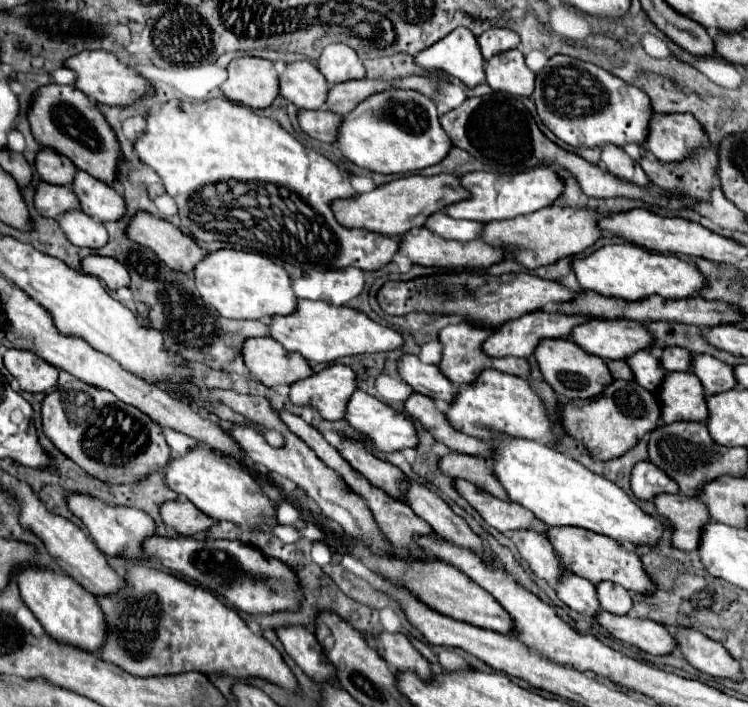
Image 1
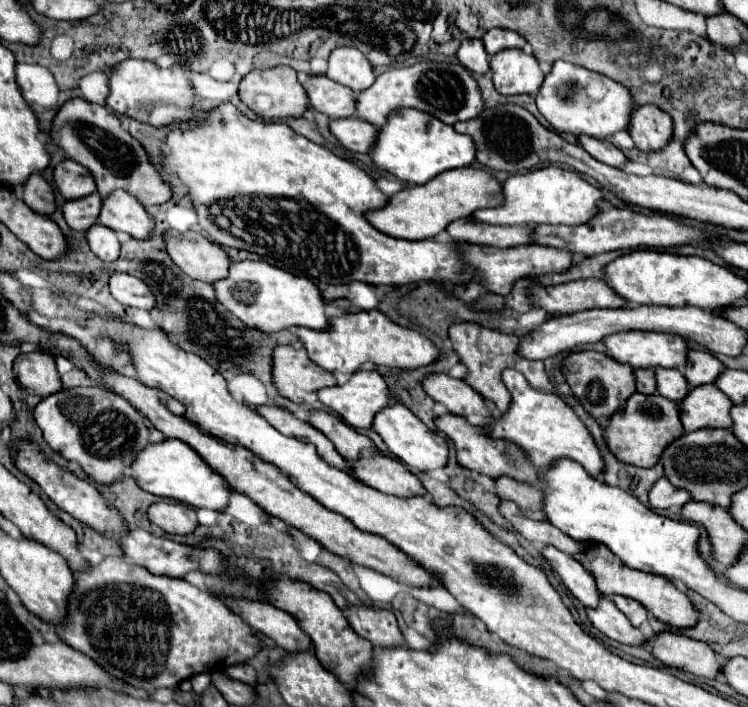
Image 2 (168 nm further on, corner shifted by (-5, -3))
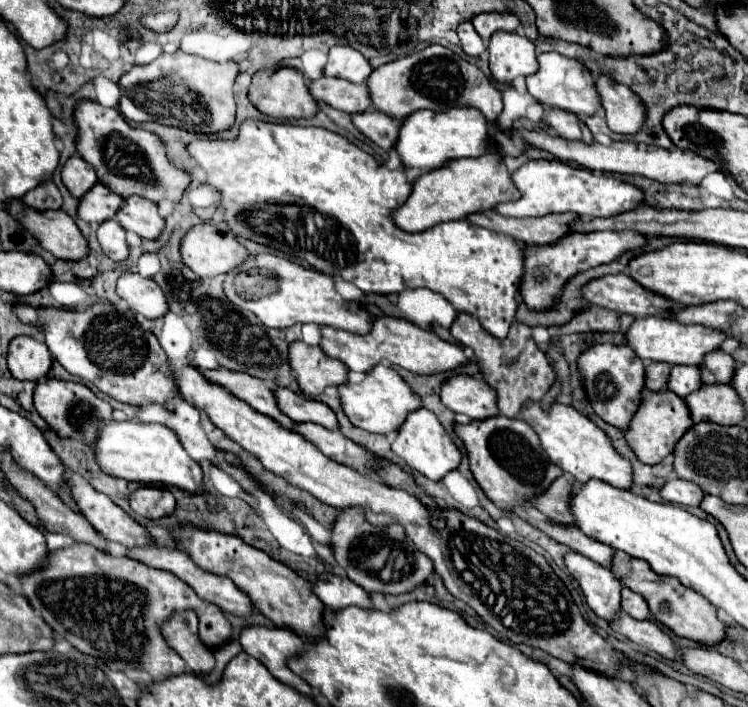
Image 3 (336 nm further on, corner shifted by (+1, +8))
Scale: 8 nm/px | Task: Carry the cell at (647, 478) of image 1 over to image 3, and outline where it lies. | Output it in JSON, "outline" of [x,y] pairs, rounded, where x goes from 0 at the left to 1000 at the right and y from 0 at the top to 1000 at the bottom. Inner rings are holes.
{"outline":[[[894,679],[886,690],[884,690],[884,704],[900,713],[913,713],[913,716],[934,716],[940,707],[943,696],[937,696],[937,690],[926,682],[916,682],[916,679]]]}

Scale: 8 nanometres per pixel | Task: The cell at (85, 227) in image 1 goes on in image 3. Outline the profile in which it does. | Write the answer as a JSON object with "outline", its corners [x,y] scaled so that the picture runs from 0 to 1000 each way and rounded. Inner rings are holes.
{"outline":[[[146,311],[138,314],[130,322],[130,337],[132,345],[138,351],[138,356],[154,368],[154,371],[164,371],[172,362],[172,345],[170,345],[170,328],[164,320],[159,320],[156,311]]]}

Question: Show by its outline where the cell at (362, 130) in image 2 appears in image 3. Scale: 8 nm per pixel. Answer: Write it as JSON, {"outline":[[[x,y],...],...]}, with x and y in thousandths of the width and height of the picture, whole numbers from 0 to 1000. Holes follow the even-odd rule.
{"outline":[[[491,156],[483,161],[472,164],[472,175],[491,192],[496,195],[507,209],[512,212],[523,212],[531,204],[531,192],[533,192],[533,181],[536,181],[536,170],[528,170],[523,164],[517,164],[515,158],[507,156]]]}

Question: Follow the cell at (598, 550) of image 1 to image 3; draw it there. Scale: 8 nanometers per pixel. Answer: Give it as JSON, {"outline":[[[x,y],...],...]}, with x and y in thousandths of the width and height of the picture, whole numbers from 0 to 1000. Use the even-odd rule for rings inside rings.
{"outline":[[[825,781],[825,798],[820,798],[817,806],[838,832],[857,840],[865,849],[873,874],[878,880],[889,883],[905,900],[926,905],[945,917],[956,914],[972,902],[972,883],[967,877],[961,877],[959,863],[948,854],[948,849],[943,849],[937,840],[916,832],[913,826],[908,826],[905,820],[900,820],[894,815],[881,815],[878,809],[873,809],[873,803],[862,792],[852,792],[852,789],[836,786],[833,781]]]}

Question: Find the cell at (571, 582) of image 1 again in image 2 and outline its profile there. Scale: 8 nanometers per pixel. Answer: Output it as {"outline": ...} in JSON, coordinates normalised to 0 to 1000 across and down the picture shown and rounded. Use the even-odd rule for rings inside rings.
{"outline":[[[801,842],[801,856],[795,861],[785,859],[785,873],[806,898],[828,909],[862,912],[865,907],[865,901],[860,901],[854,890],[838,881],[838,873],[822,859],[822,853],[811,842]]]}

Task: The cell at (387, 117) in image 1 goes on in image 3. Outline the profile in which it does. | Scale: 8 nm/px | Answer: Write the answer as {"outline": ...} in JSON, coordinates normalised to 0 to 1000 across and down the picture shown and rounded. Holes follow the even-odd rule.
{"outline":[[[619,150],[603,153],[598,158],[563,156],[544,164],[536,178],[536,201],[531,198],[528,212],[539,223],[539,235],[544,238],[592,238],[603,226],[632,223],[648,212],[648,198],[654,195],[651,170],[643,164],[638,153]]]}

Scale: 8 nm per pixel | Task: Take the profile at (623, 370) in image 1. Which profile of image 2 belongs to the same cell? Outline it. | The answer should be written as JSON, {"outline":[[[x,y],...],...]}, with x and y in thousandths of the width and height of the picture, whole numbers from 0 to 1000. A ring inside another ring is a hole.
{"outline":[[[852,522],[849,525],[849,539],[852,539],[852,553],[873,559],[876,556],[876,533],[870,522]]]}

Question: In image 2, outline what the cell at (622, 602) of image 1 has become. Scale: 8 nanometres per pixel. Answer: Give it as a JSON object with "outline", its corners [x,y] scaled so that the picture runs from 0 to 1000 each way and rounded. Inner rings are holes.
{"outline":[[[820,842],[817,847],[825,856],[825,861],[844,878],[846,887],[854,887],[868,873],[865,861],[849,847],[841,847],[841,844],[833,844],[833,842]]]}

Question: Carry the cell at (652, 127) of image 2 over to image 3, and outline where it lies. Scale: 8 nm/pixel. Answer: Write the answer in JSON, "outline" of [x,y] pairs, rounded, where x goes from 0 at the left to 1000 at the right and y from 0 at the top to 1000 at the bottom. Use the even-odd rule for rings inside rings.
{"outline":[[[809,105],[795,113],[795,124],[803,139],[803,153],[809,158],[814,181],[828,190],[852,187],[862,164],[862,153],[857,141],[852,141],[852,133],[846,133],[844,124],[822,116]]]}

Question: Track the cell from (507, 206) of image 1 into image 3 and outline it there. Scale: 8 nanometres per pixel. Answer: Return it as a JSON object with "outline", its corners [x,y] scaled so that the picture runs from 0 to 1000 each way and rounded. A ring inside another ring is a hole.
{"outline":[[[707,226],[686,246],[689,263],[697,269],[697,283],[667,289],[662,297],[672,306],[731,306],[731,303],[750,303],[750,300],[769,300],[774,306],[798,308],[798,306],[822,306],[830,300],[849,297],[862,289],[862,274],[838,260],[833,255],[793,246],[782,238],[761,235],[750,226]]]}

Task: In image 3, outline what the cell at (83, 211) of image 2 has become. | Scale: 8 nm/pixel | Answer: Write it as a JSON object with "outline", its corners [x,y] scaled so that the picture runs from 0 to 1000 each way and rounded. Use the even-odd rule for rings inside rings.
{"outline":[[[127,260],[116,277],[108,280],[106,289],[106,308],[122,317],[135,317],[138,311],[148,311],[164,289],[164,277],[148,272],[138,260]]]}

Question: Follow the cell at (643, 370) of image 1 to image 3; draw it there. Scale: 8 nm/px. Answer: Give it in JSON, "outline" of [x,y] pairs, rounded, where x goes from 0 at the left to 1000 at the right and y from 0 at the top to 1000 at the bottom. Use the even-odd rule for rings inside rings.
{"outline":[[[900,518],[894,532],[894,552],[908,557],[910,563],[921,560],[932,549],[940,546],[937,537],[937,521],[921,521],[921,518]]]}

